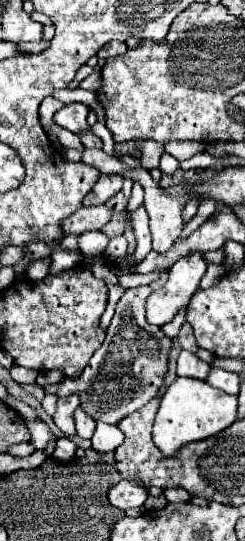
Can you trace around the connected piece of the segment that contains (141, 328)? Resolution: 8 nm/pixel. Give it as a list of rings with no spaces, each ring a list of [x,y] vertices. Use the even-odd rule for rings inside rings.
[[[150,287],[128,289],[116,305],[116,313],[108,327],[108,337],[104,339],[104,345],[92,355],[82,375],[78,379],[64,379],[58,383],[60,387],[56,395],[80,395],[80,409],[94,421],[116,425],[130,413],[144,407],[152,397],[156,397],[164,383],[172,351],[172,339],[166,337],[160,327],[146,321],[144,303],[150,293]]]

